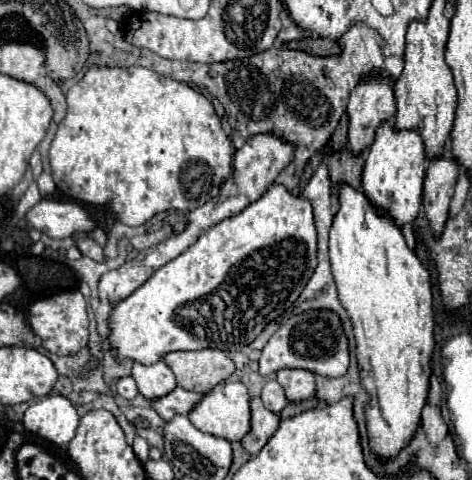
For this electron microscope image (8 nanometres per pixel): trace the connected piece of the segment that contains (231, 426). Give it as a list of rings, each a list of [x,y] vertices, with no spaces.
[[[220,382],[210,394],[198,402],[198,406],[188,414],[188,420],[202,432],[224,438],[228,442],[242,442],[250,432],[250,396],[246,386],[240,382]]]

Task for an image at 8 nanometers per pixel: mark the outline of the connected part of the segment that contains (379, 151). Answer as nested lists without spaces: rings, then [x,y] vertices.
[[[384,122],[374,136],[372,146],[368,148],[364,172],[362,172],[362,190],[374,202],[374,206],[384,208],[396,222],[412,222],[418,214],[422,202],[422,186],[426,176],[426,150],[424,140],[416,130],[396,130],[392,122]]]

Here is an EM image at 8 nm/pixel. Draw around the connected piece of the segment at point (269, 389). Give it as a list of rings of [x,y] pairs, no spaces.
[[[268,380],[262,388],[262,402],[268,410],[280,414],[286,406],[288,406],[288,400],[286,400],[286,394],[282,390],[282,386],[276,382],[276,380]]]

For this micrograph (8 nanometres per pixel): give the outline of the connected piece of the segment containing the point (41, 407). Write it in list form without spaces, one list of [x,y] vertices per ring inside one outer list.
[[[48,394],[42,400],[34,402],[24,414],[24,428],[32,434],[40,434],[42,438],[62,446],[68,444],[76,428],[80,424],[80,416],[74,404],[62,394]]]

